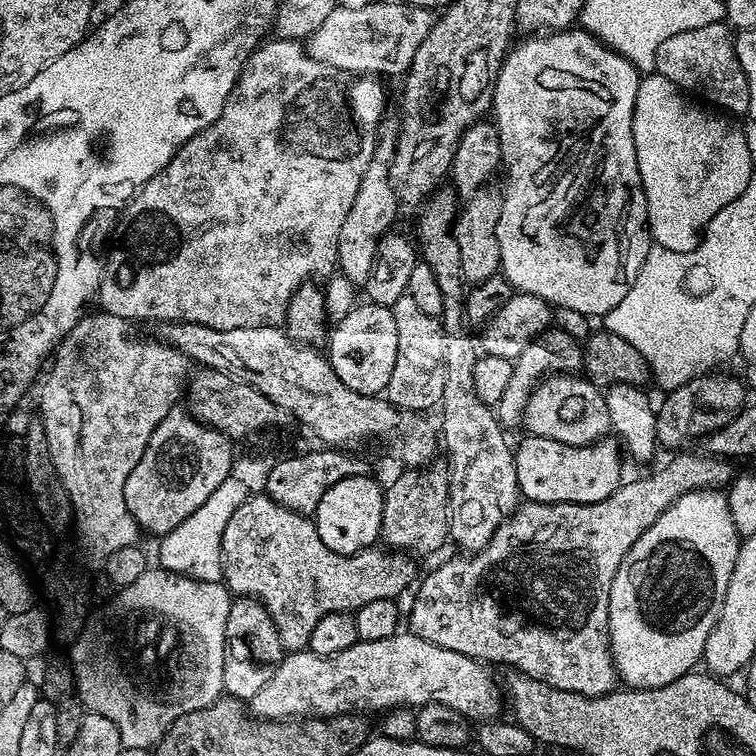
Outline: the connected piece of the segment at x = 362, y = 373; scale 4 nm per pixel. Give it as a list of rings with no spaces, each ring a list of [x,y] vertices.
[[[360,302],[346,318],[335,321],[334,327],[330,332],[330,359],[332,368],[358,394],[374,396],[383,393],[390,382],[390,373],[394,371],[394,358],[398,358],[398,329],[394,326],[394,314],[391,307],[386,304],[374,304],[371,302]]]

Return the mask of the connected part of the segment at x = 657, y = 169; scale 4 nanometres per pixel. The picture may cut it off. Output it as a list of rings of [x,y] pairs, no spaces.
[[[644,74],[640,78],[632,119],[634,150],[646,198],[650,240],[655,247],[675,252],[694,251],[700,245],[714,214],[718,214],[722,206],[730,206],[730,202],[741,196],[754,178],[754,161],[750,158],[750,146],[746,142],[743,127],[727,115],[717,114],[699,103],[696,105],[691,102],[696,103],[681,92],[678,86],[674,86],[670,78],[662,78],[659,74]]]

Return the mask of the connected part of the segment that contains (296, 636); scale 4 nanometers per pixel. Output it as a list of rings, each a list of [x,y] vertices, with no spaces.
[[[267,494],[259,495],[249,495],[248,500],[241,504],[226,524],[223,541],[223,579],[228,591],[237,597],[250,596],[267,606],[285,649],[307,649],[310,634],[316,629],[318,622],[322,622],[330,614],[355,613],[357,608],[366,606],[366,602],[378,602],[378,598],[396,600],[408,587],[413,587],[417,579],[417,561],[411,555],[373,546],[363,548],[352,556],[339,556],[334,554],[334,550],[330,550],[330,546],[326,546],[326,542],[322,542],[322,538],[318,538],[315,519],[274,502]]]

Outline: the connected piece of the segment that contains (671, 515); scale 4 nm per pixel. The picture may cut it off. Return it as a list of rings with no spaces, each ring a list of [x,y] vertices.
[[[704,488],[700,492],[682,494],[682,498],[674,501],[658,522],[630,546],[626,558],[622,558],[622,566],[618,566],[618,574],[614,574],[608,607],[612,660],[616,663],[617,677],[627,687],[666,686],[701,663],[706,638],[710,638],[710,630],[714,630],[714,622],[718,622],[741,543],[742,538],[730,518],[727,495],[715,488]]]

